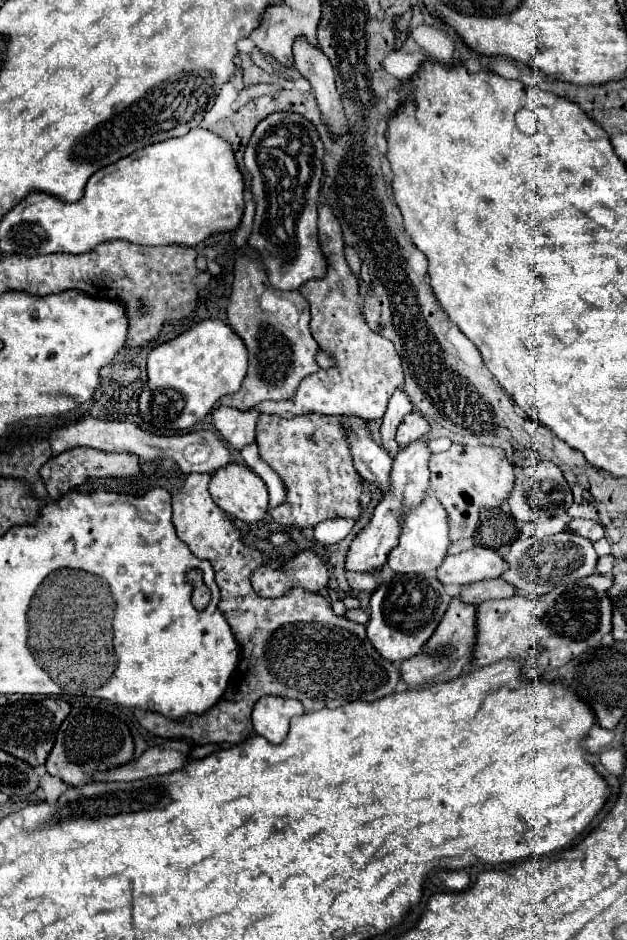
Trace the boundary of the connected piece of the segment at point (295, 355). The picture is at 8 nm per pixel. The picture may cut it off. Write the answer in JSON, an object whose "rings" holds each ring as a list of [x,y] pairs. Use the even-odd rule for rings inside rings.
{"rings":[[[252,253],[248,255],[248,259],[236,257],[232,295],[230,295],[230,303],[226,311],[228,311],[230,327],[244,341],[250,353],[250,365],[248,365],[248,373],[244,377],[240,391],[236,391],[234,395],[222,397],[220,405],[234,407],[238,411],[248,411],[268,399],[288,401],[294,397],[300,381],[306,375],[316,373],[320,369],[314,361],[318,343],[314,341],[308,329],[308,321],[310,321],[308,301],[298,291],[284,293],[284,297],[290,301],[278,297],[270,289],[264,265],[260,263],[258,255]]]}

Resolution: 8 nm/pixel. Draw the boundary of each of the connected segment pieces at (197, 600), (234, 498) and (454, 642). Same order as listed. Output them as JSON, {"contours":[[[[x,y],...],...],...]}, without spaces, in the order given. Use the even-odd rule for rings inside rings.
{"contours":[[[[190,573],[190,581],[194,581],[194,593],[192,593],[194,607],[204,609],[210,601],[210,591],[202,585],[202,577],[198,577],[198,573]]],[[[226,465],[212,475],[208,485],[212,501],[228,515],[244,521],[262,521],[268,509],[268,491],[264,481],[244,465]]],[[[454,597],[450,601],[448,611],[444,613],[438,629],[426,643],[426,649],[422,649],[424,653],[402,661],[402,665],[400,665],[402,681],[406,681],[408,687],[428,687],[430,681],[442,683],[442,681],[460,677],[462,669],[466,665],[470,665],[470,661],[472,661],[474,641],[476,641],[476,607],[466,605],[466,603],[458,601],[458,597]]]]}

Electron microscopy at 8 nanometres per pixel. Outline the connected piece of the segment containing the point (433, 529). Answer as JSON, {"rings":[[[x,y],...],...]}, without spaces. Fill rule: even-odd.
{"rings":[[[424,497],[420,501],[420,505],[416,505],[414,509],[410,509],[408,513],[402,515],[400,519],[400,541],[398,545],[390,551],[388,555],[388,565],[400,573],[412,573],[422,575],[422,577],[435,576],[438,565],[444,561],[444,557],[448,555],[448,547],[450,547],[450,539],[448,539],[448,525],[446,525],[446,511],[442,509],[440,501],[434,497]]]}

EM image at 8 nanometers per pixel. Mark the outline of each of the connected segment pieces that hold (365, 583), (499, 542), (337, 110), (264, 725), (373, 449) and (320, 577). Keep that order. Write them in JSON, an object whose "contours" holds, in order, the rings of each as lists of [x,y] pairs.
{"contours":[[[[348,573],[348,583],[352,589],[358,589],[358,591],[374,591],[376,589],[376,583],[378,583],[378,577],[374,577],[374,573]]],[[[500,509],[482,511],[476,539],[478,539],[476,545],[486,545],[486,547],[492,547],[492,549],[498,549],[506,543],[516,541],[518,529],[516,529],[514,519],[506,513],[502,513]]],[[[298,41],[298,45],[294,45],[294,65],[312,85],[312,93],[322,113],[322,123],[328,127],[332,139],[346,135],[344,107],[334,85],[334,71],[328,57],[320,49],[314,49],[314,45]]],[[[260,697],[252,711],[254,731],[270,743],[280,743],[288,733],[288,723],[294,715],[302,715],[304,707],[296,699],[286,697]]],[[[346,415],[342,425],[348,433],[354,469],[362,473],[362,479],[366,479],[368,483],[374,483],[376,487],[390,487],[392,459],[372,439],[370,425],[356,415]]],[[[310,551],[298,553],[294,559],[284,561],[280,569],[270,569],[264,565],[252,575],[252,587],[262,597],[282,595],[294,585],[302,585],[306,591],[318,593],[320,589],[326,589],[326,583],[328,567],[316,553]]]]}

